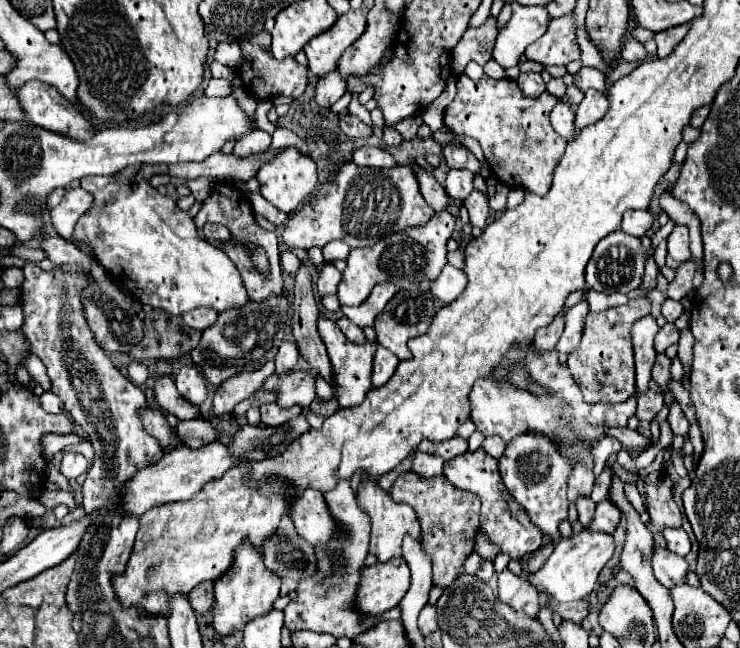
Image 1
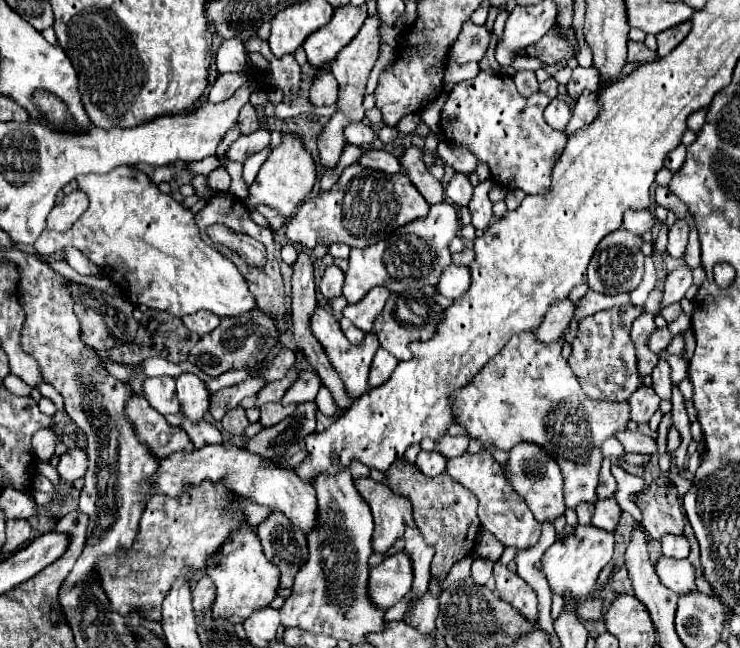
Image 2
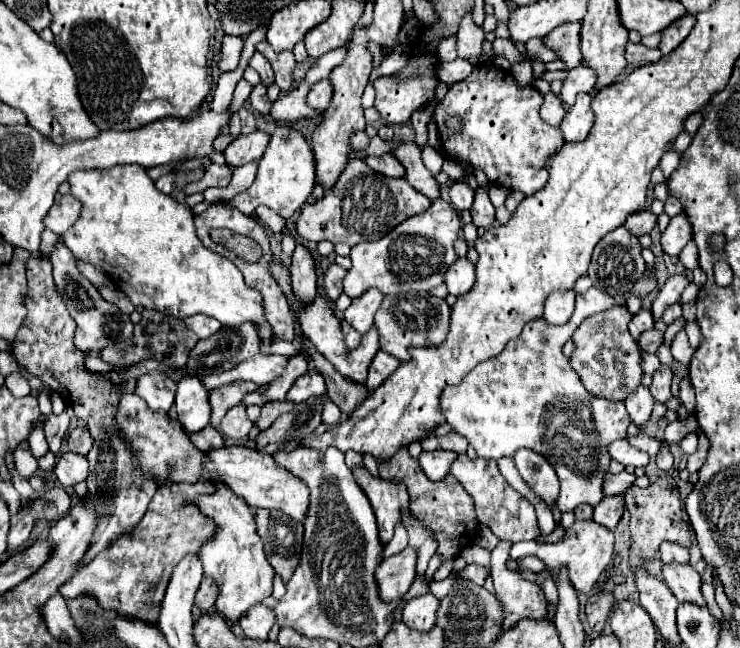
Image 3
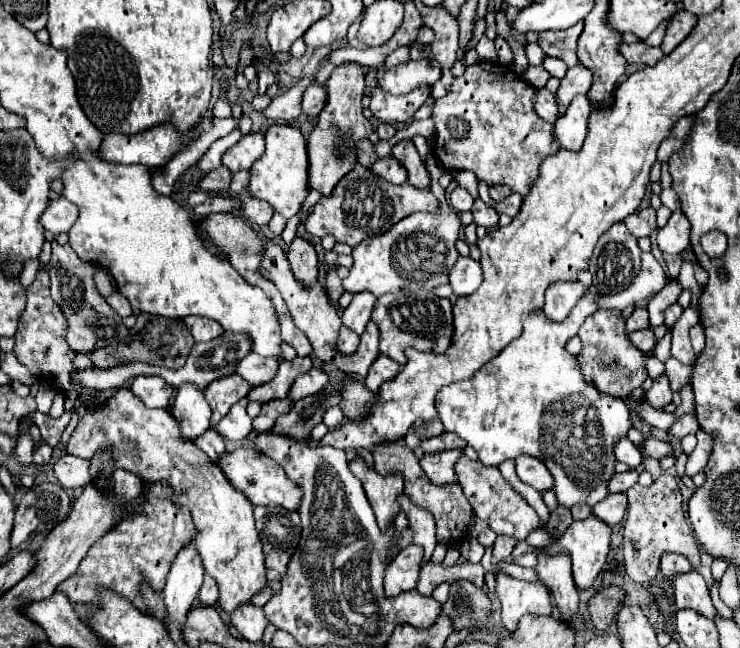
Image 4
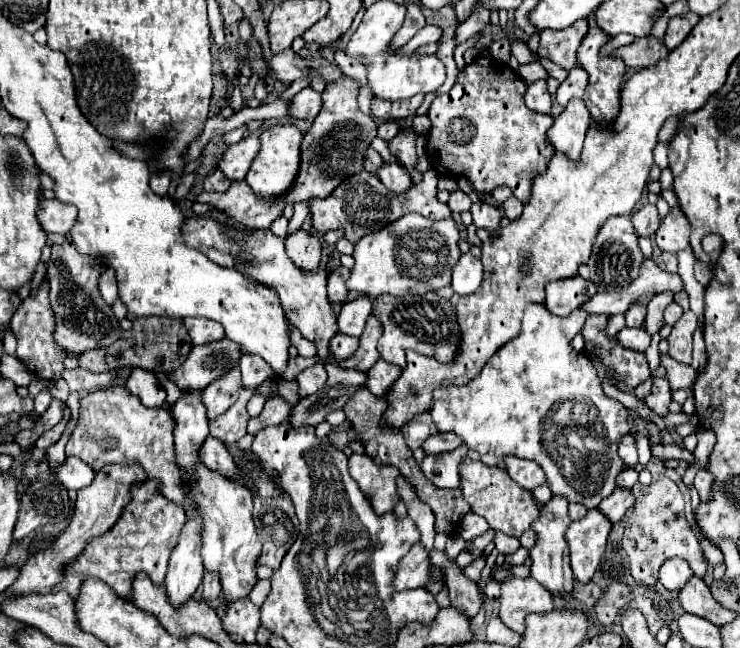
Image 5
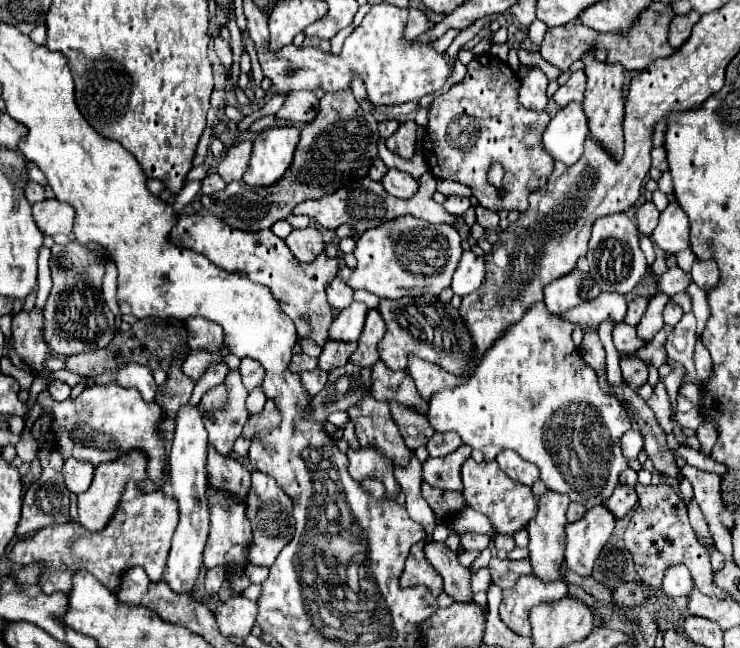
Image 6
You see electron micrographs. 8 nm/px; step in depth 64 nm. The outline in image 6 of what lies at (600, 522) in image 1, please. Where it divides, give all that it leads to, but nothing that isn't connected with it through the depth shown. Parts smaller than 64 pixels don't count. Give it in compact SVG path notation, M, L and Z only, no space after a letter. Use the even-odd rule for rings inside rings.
M618 484L616 490L614 490L614 494L612 494L610 498L606 498L602 504L604 504L604 506L614 514L614 518L618 520L618 518L626 516L626 514L636 506L636 502L638 502L638 498L636 498L634 488L624 486L624 484Z

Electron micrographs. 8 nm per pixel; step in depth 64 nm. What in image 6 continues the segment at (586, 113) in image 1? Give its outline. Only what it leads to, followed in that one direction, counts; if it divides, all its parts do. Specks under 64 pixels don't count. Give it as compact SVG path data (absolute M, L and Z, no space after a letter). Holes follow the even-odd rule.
M570 102L550 120L544 132L544 148L554 160L572 166L582 156L582 144L588 132L588 118L582 110L582 104Z

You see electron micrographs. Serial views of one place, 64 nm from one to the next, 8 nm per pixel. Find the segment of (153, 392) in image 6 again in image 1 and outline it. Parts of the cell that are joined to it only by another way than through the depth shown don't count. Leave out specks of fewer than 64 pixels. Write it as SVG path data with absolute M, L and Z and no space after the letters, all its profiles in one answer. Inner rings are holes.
M160 378L154 386L154 394L158 404L168 410L170 414L174 414L178 420L192 420L192 418L200 418L200 410L196 410L196 406L188 406L188 402L184 402L184 398L180 398L172 378Z

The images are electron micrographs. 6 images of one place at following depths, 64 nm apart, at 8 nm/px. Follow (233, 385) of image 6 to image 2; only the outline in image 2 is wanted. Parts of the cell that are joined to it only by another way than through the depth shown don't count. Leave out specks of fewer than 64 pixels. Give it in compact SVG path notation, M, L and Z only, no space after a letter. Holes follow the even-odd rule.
M238 406L238 408L230 410L230 412L226 412L226 416L222 418L224 430L226 430L228 434L234 434L234 436L244 434L244 430L248 428L248 424L250 424L250 422L248 422L248 418L246 418L242 406Z

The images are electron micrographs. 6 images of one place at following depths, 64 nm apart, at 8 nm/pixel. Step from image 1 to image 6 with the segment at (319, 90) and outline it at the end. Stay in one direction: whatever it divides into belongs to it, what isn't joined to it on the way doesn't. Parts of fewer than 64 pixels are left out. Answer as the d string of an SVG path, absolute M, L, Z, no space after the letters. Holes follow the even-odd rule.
M300 90L288 94L284 106L278 110L276 118L294 120L294 122L312 122L318 114L318 98L314 92Z

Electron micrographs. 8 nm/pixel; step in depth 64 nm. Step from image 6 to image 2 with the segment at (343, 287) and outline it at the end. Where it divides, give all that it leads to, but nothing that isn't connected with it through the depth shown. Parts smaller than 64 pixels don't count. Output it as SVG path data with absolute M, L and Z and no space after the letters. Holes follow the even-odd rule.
M328 266L322 274L320 280L320 292L324 298L334 298L342 294L342 282L344 282L344 272L338 266Z

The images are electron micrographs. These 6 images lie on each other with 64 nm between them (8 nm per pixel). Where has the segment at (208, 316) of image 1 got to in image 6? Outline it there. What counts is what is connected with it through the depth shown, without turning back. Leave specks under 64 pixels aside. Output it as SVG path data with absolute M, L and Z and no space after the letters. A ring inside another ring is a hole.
M188 318L186 328L190 334L188 346L192 350L198 350L198 348L206 348L212 352L220 350L222 342L224 342L224 332L214 322L208 322L204 318Z

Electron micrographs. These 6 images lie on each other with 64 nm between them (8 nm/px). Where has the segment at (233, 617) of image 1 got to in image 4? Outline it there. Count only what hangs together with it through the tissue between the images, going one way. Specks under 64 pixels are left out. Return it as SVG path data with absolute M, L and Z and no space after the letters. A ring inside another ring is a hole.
M120 388L92 412L86 412L72 432L66 450L80 458L92 458L96 450L112 448L116 464L138 474L144 482L166 480L174 490L174 502L190 508L196 528L200 530L194 546L202 556L206 572L218 582L218 606L232 614L244 602L266 588L266 566L262 542L254 526L254 514L248 498L232 488L222 470L208 462L206 454L192 442L180 438L180 426L168 410L150 410L130 390Z

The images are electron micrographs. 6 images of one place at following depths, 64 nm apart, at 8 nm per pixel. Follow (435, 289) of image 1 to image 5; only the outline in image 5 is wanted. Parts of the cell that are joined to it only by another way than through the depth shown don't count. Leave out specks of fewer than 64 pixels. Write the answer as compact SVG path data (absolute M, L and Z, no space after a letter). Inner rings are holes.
M470 252L462 254L456 266L452 268L452 288L456 294L466 296L478 290L482 284L482 262Z

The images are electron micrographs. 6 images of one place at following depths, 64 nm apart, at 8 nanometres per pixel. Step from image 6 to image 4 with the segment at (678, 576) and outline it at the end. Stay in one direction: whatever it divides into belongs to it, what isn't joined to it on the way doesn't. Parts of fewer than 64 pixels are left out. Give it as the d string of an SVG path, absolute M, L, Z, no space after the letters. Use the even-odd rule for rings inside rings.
M672 552L672 554L664 554L664 558L660 558L660 568L662 568L662 574L666 576L666 580L670 580L672 574L690 572L692 570L692 564L682 554Z

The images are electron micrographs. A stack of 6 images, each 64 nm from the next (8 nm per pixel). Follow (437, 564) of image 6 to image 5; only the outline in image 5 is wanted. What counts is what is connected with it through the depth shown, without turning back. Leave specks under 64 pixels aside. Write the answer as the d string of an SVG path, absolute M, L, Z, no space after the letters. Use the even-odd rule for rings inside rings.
M432 550L430 552L430 562L438 564L444 568L444 574L446 574L446 584L448 584L448 590L450 590L450 606L456 608L458 612L462 612L464 616L468 618L474 618L480 608L482 608L482 592L478 590L476 582L468 580L462 570L450 562L446 558L444 552L436 552Z

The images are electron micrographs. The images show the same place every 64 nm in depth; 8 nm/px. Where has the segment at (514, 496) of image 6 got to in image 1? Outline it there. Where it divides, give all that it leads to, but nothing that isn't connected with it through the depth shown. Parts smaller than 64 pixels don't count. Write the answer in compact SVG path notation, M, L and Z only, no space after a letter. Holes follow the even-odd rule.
M478 448L476 452L466 452L462 456L456 456L444 464L444 476L448 482L460 490L474 492L482 500L480 510L480 528L488 534L490 542L500 546L502 554L508 554L512 560L520 560L526 552L532 552L540 548L542 544L542 532L528 520L522 506L512 498L512 494L502 484L502 478L498 474L498 460L494 460L488 452Z

